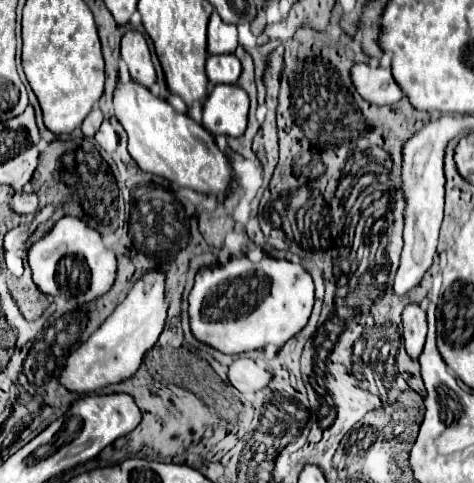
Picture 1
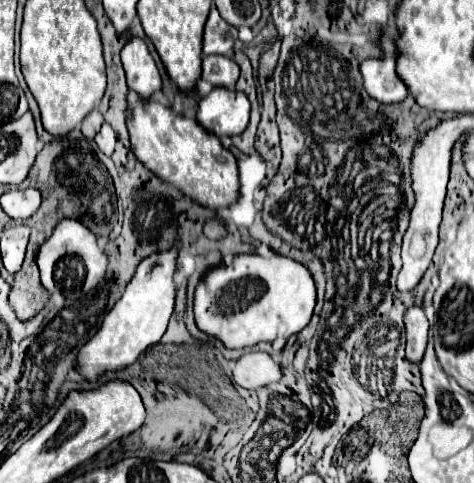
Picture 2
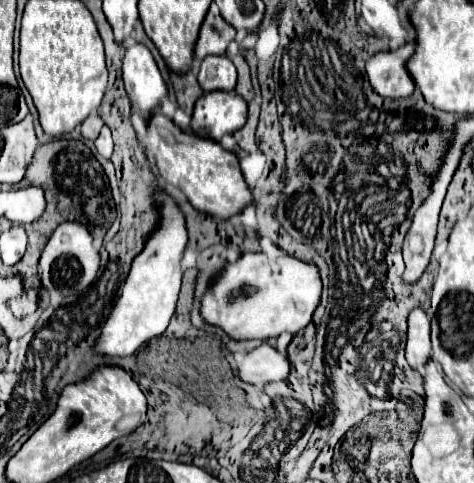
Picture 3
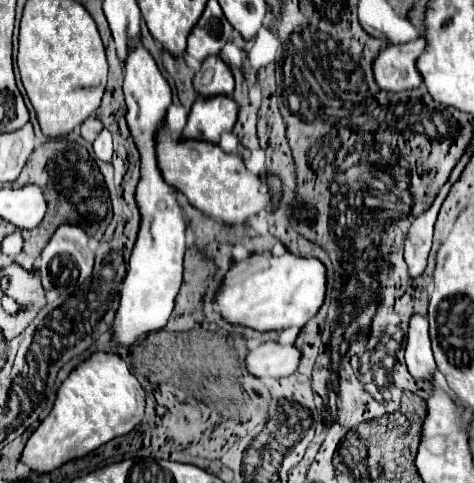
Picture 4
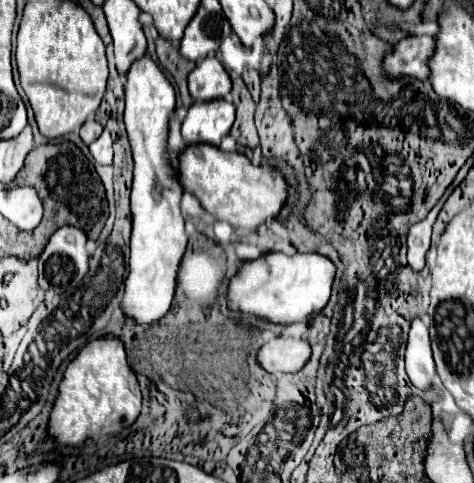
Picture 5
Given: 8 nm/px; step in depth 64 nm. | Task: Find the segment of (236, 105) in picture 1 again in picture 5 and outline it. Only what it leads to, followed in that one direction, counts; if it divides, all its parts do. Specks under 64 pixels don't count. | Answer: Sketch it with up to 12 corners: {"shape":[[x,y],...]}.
{"shape":[[194,102],[182,122],[186,146],[220,146],[234,104]]}

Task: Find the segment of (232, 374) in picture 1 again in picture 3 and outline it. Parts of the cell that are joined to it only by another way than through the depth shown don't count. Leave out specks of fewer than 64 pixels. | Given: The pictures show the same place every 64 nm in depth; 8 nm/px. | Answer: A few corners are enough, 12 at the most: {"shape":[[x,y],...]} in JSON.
{"shape":[[266,342],[242,356],[240,378],[256,386],[288,378],[288,354]]}

